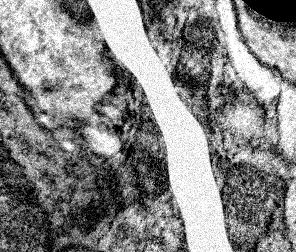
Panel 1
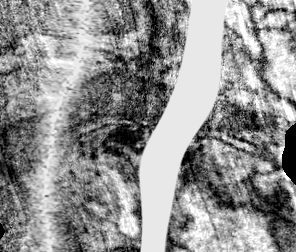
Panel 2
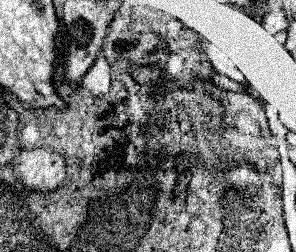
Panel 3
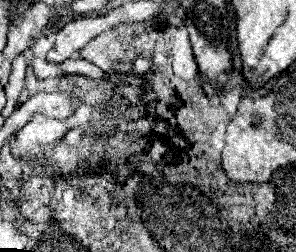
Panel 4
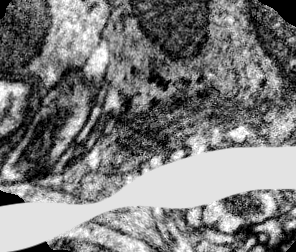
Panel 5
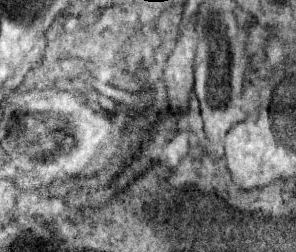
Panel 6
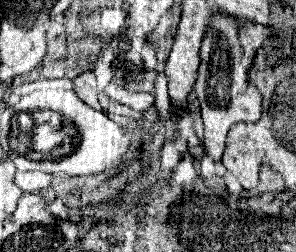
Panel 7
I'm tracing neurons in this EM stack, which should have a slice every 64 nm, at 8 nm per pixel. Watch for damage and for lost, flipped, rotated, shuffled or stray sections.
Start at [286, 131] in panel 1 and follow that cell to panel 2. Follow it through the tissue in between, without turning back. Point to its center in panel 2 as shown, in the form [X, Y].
[233, 12]

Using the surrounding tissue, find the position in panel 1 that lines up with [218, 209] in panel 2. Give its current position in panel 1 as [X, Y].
[73, 52]

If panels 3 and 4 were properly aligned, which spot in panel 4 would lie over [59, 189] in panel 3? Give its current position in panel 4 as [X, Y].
[227, 175]

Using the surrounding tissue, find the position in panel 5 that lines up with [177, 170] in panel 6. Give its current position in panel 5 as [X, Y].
[149, 61]

